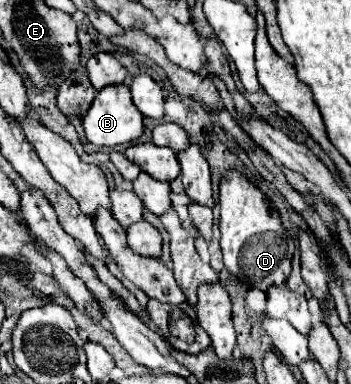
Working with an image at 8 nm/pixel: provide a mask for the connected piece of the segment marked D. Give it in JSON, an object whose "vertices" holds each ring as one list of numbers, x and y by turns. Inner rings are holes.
{"vertices":[[229,171,219,187,219,229,223,261,231,275,247,287,267,291,271,285,283,285,291,273,291,257,295,251,293,237,281,225,279,215,271,209,265,195,247,181,245,175]]}

